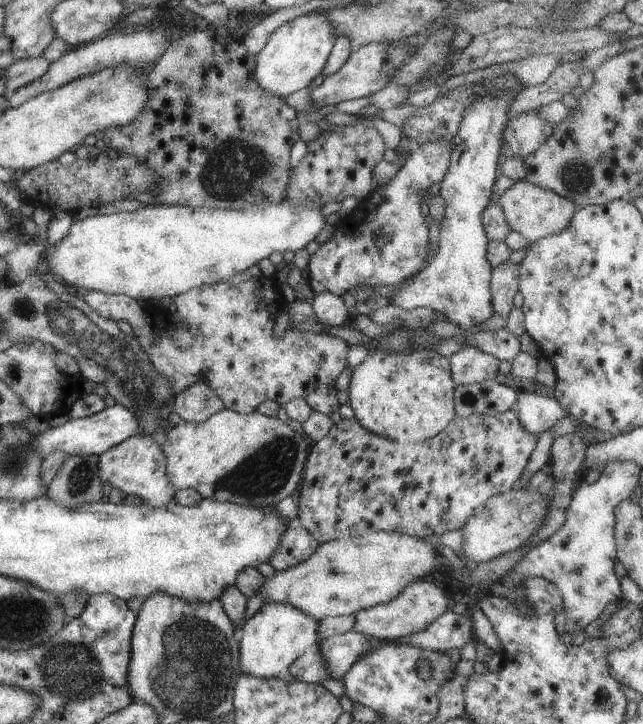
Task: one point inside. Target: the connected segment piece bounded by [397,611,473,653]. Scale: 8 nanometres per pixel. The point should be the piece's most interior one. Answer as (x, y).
(450, 630)

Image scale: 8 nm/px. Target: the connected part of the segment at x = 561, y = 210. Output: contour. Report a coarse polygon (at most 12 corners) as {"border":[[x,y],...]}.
{"border":[[524,180],[500,194],[510,230],[529,243],[559,234],[571,200]]}

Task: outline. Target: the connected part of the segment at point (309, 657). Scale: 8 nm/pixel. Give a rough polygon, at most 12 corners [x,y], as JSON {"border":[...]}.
{"border":[[319,643],[287,671],[296,681],[320,684],[327,677]]}

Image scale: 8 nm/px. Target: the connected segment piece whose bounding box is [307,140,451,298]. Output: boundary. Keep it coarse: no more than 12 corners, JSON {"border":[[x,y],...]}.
{"border":[[449,142],[412,146],[395,176],[310,255],[314,294],[393,286],[429,248],[427,189]]}

